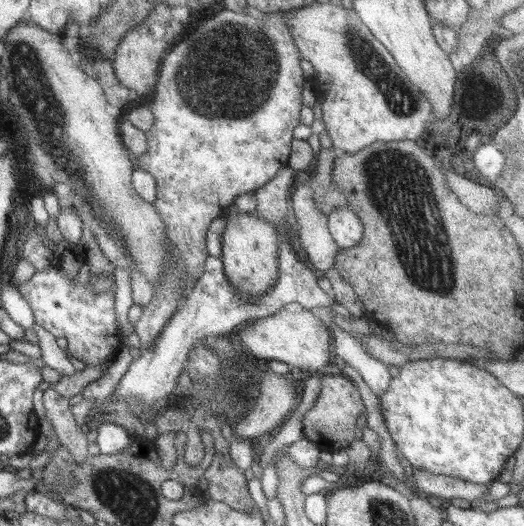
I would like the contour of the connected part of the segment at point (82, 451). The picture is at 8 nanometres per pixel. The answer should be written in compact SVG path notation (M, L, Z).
M53 387L47 389L42 397L46 418L53 425L58 441L65 446L77 463L85 463L90 456L87 445L90 441L73 418L69 409L69 398L63 397Z

